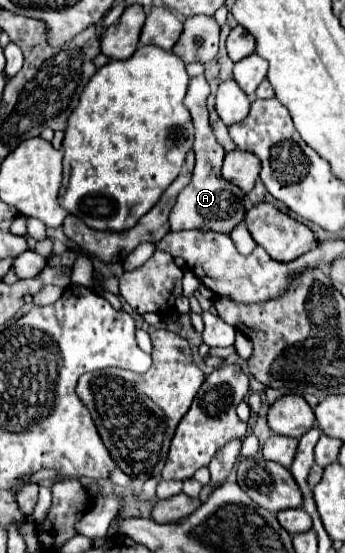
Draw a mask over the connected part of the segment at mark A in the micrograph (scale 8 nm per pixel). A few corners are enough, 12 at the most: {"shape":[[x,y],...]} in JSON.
{"shape":[[191,79],[195,169],[169,215],[171,231],[229,233],[245,193],[225,183],[207,111],[209,83]]}

